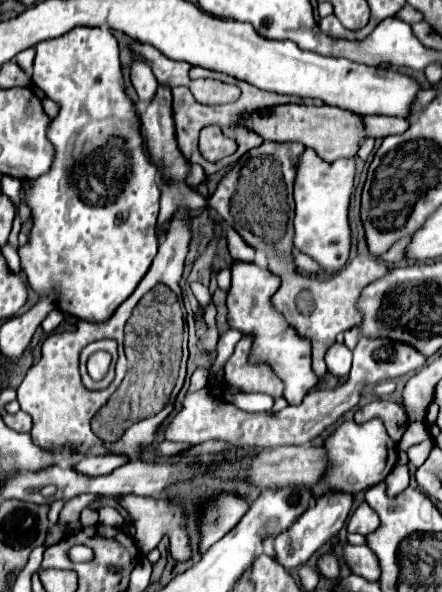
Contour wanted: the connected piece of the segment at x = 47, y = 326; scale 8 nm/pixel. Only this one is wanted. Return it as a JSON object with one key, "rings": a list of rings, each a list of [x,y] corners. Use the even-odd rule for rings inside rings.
{"rings":[[[54,310],[54,312],[50,312],[48,314],[48,318],[42,322],[42,330],[46,332],[46,334],[50,334],[60,322],[64,320],[64,316],[62,316],[62,312],[60,310]]]}

